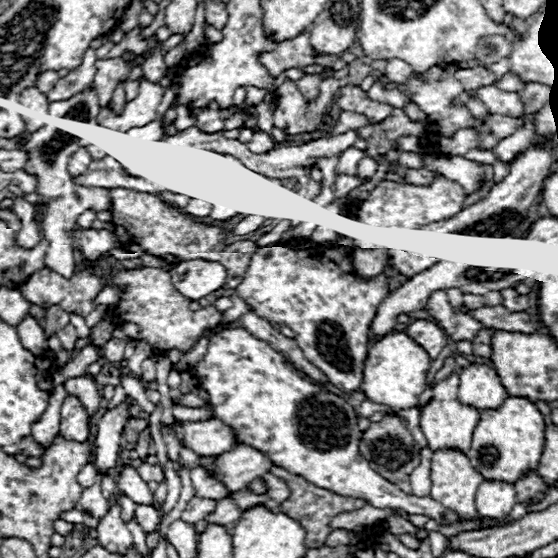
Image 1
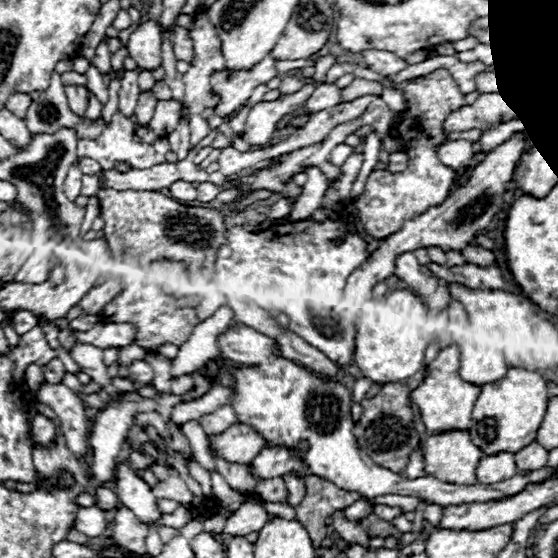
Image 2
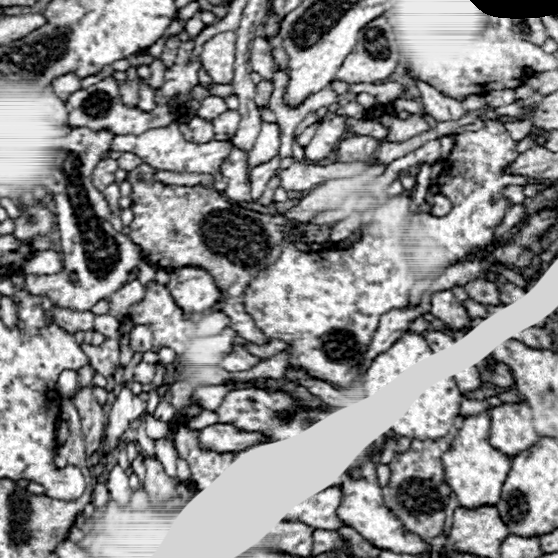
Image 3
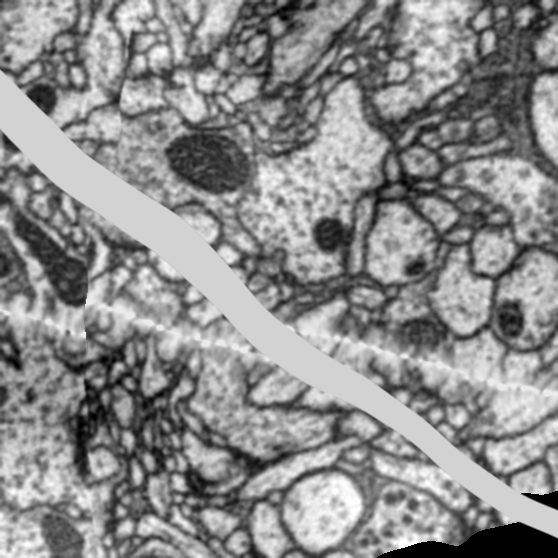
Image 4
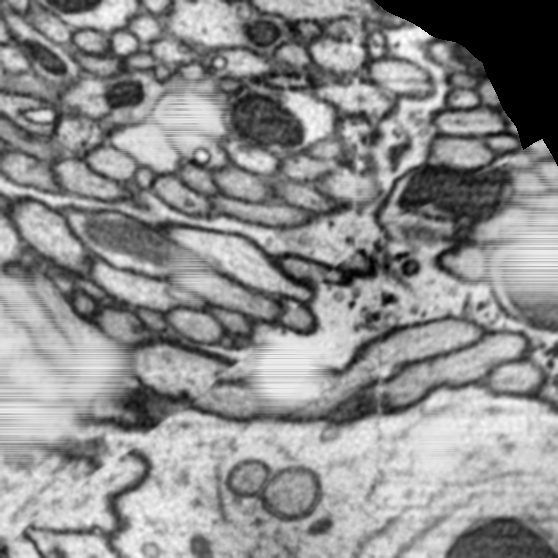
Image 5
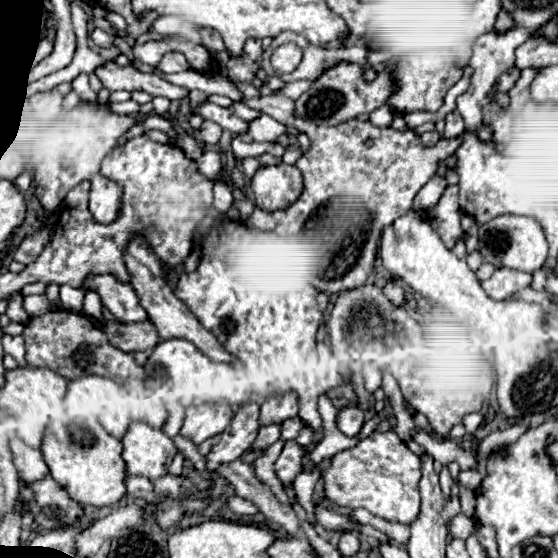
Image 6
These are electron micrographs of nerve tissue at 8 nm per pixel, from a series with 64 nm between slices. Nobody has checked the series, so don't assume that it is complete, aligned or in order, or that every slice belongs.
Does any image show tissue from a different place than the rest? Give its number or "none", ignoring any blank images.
5

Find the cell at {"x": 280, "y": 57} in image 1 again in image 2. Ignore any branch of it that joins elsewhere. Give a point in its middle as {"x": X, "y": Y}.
{"x": 237, "y": 88}

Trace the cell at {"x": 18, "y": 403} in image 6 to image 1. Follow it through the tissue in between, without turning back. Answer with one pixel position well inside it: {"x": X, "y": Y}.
{"x": 454, "y": 479}

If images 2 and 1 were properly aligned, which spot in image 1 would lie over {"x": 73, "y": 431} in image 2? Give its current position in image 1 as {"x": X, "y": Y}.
{"x": 90, "y": 419}

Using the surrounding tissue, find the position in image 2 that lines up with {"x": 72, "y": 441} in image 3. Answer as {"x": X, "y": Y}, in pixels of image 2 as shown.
{"x": 54, "y": 437}

